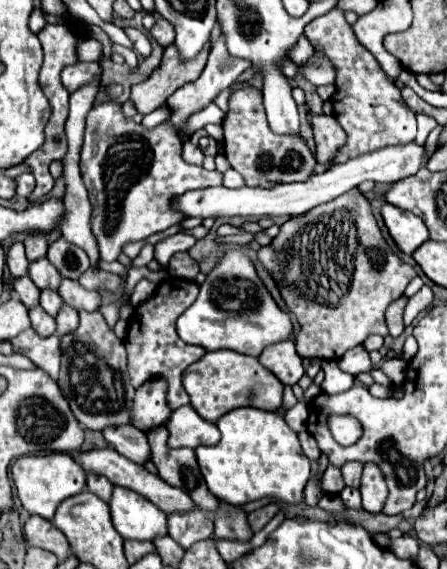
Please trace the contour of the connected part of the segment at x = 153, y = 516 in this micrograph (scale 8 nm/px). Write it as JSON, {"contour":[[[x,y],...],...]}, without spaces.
{"contour":[[[115,486],[109,506],[113,526],[125,540],[153,542],[167,536],[167,514],[137,492]]]}

